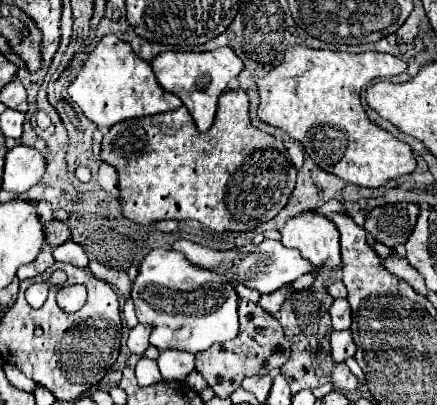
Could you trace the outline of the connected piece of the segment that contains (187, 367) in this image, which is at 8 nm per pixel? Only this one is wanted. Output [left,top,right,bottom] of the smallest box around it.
[157,351,195,381]

